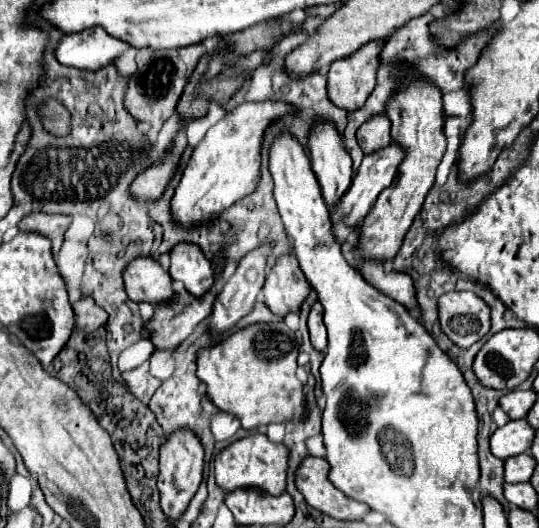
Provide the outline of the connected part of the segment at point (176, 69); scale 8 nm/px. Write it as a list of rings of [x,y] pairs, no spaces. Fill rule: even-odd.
[[[191,44],[179,50],[153,50],[153,48],[141,48],[137,52],[137,72],[129,78],[129,90],[125,96],[127,110],[139,120],[147,122],[151,128],[147,130],[149,144],[155,144],[157,134],[163,126],[163,122],[173,114],[177,100],[189,82],[199,58],[203,56],[205,46],[203,44]]]

